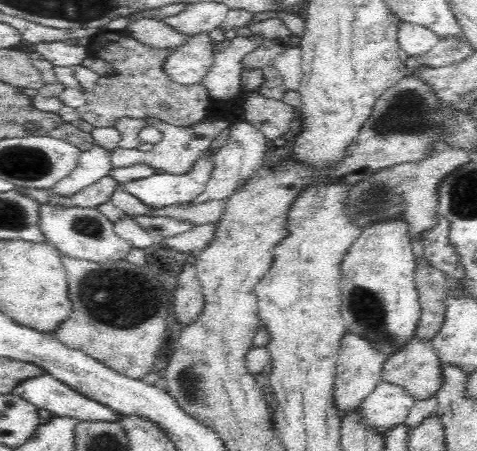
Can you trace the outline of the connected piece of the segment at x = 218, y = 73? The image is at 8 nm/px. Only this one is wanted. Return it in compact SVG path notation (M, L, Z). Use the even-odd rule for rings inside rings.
M260 33L248 37L236 36L226 49L214 54L212 67L201 82L209 90L212 100L224 104L239 97L243 72L241 61L260 47L264 40Z

